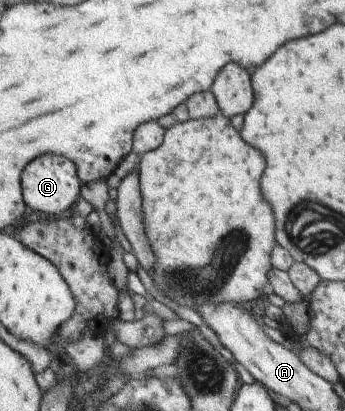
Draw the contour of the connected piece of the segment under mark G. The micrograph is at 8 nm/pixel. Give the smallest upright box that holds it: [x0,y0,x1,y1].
[22,155,82,215]

